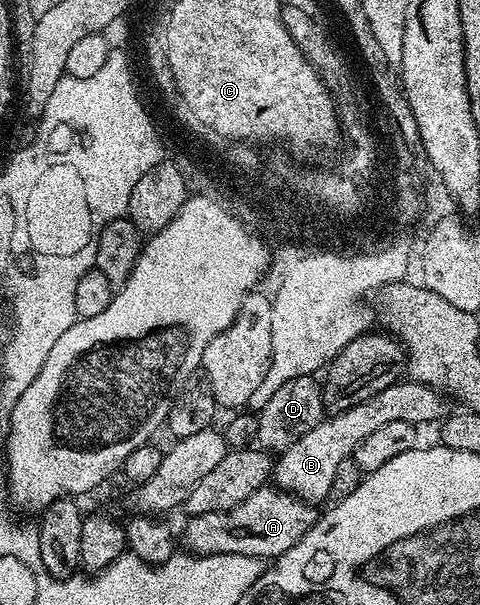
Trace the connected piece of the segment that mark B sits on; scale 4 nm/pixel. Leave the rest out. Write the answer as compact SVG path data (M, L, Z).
M394 383L378 395L368 397L368 401L352 405L352 409L344 413L323 418L322 422L316 425L316 429L304 433L300 441L296 441L287 451L277 456L272 472L273 482L281 490L297 495L306 503L321 504L321 499L330 499L332 481L336 477L336 468L340 461L351 458L360 441L364 441L364 437L368 437L375 429L380 429L380 425L388 425L391 421L408 421L415 425L434 422L437 424L447 414L445 402L447 403L447 400L441 391L423 383Z

